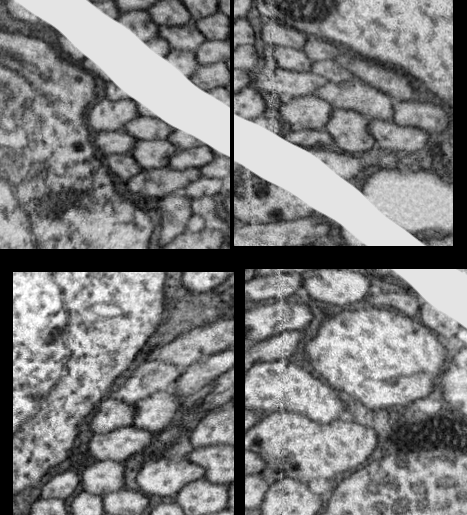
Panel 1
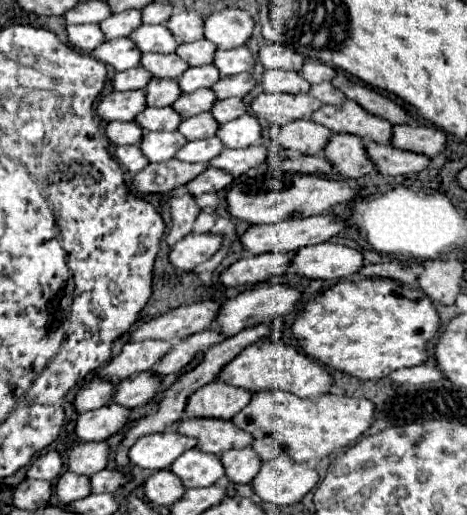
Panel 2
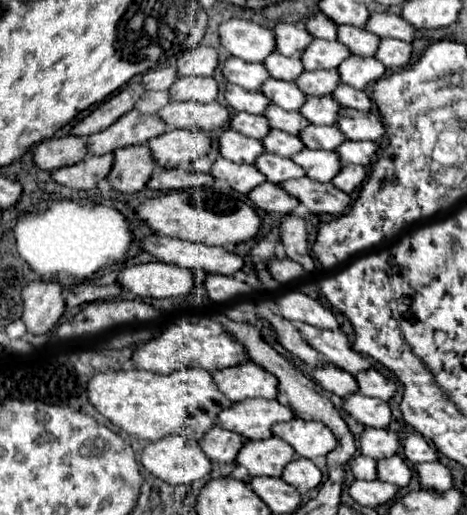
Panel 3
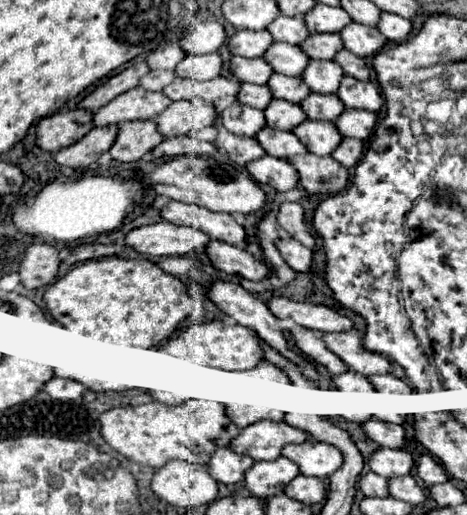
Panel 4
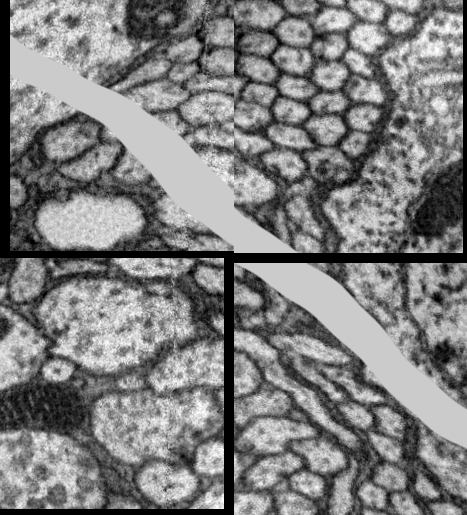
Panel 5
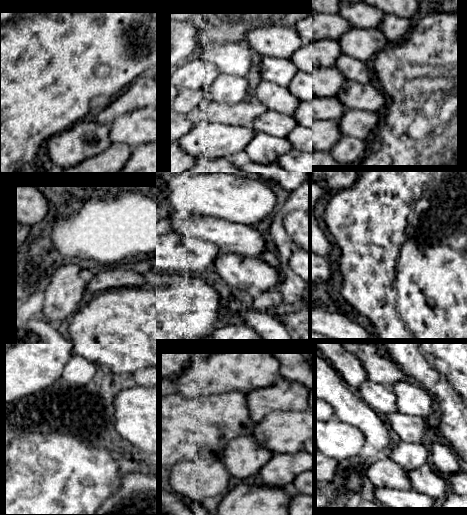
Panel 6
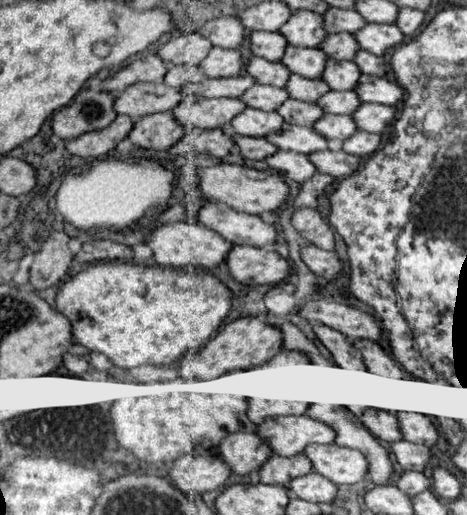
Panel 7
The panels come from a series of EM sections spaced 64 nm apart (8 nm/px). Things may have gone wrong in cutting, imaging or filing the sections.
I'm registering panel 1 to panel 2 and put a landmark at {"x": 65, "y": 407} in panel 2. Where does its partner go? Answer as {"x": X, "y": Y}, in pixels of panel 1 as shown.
{"x": 72, "y": 429}

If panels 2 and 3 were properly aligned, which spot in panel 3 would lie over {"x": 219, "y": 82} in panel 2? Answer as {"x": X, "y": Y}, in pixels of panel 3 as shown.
{"x": 253, "y": 96}

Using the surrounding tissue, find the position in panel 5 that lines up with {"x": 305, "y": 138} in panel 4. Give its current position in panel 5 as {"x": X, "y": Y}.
{"x": 307, "y": 132}

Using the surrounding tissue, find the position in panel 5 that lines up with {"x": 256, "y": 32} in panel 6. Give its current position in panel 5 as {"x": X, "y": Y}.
{"x": 244, "y": 4}

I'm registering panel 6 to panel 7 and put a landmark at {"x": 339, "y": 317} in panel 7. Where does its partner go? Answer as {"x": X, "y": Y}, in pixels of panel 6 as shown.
{"x": 340, "y": 327}

